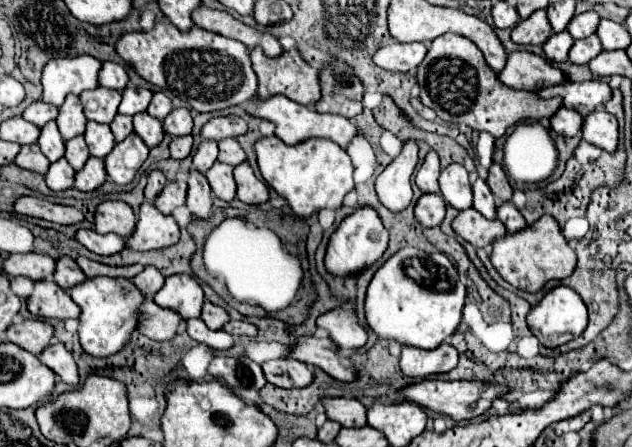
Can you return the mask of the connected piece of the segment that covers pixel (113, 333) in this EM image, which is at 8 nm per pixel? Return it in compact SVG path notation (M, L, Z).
M110 276L88 278L86 282L74 286L70 290L70 296L82 308L82 314L78 318L80 320L78 334L80 334L82 348L90 356L106 358L106 356L120 352L122 348L126 348L130 344L130 338L138 324L140 306L146 300L146 296L142 296L142 292L138 292L138 288L134 288L132 280L110 278Z

